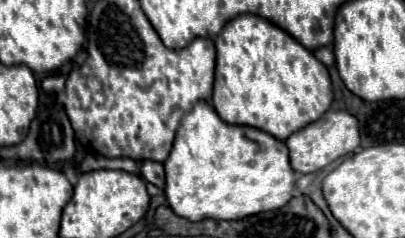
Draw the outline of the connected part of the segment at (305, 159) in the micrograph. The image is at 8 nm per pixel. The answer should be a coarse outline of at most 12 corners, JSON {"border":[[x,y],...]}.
{"border":[[328,110],[286,140],[298,174],[360,146],[358,118]]}

